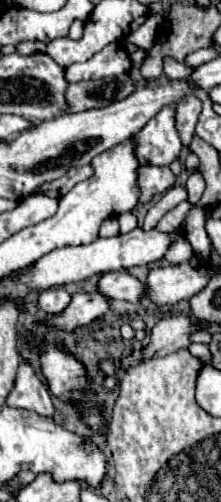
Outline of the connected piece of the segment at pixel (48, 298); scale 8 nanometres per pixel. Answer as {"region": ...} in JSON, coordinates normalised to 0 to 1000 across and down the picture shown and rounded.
{"region":[[[217,574],[181,586],[181,614],[226,625],[271,625],[308,606],[326,590],[290,574]]]}

